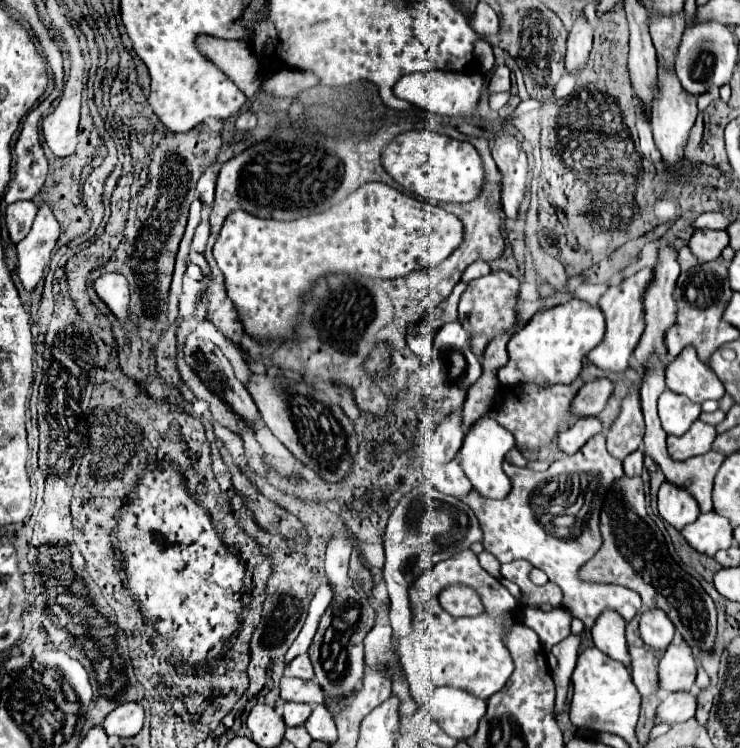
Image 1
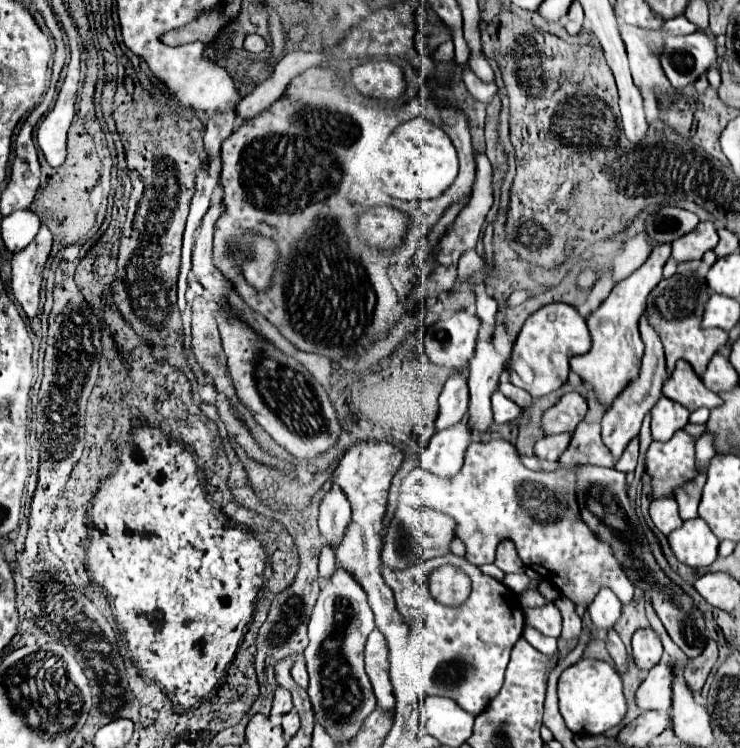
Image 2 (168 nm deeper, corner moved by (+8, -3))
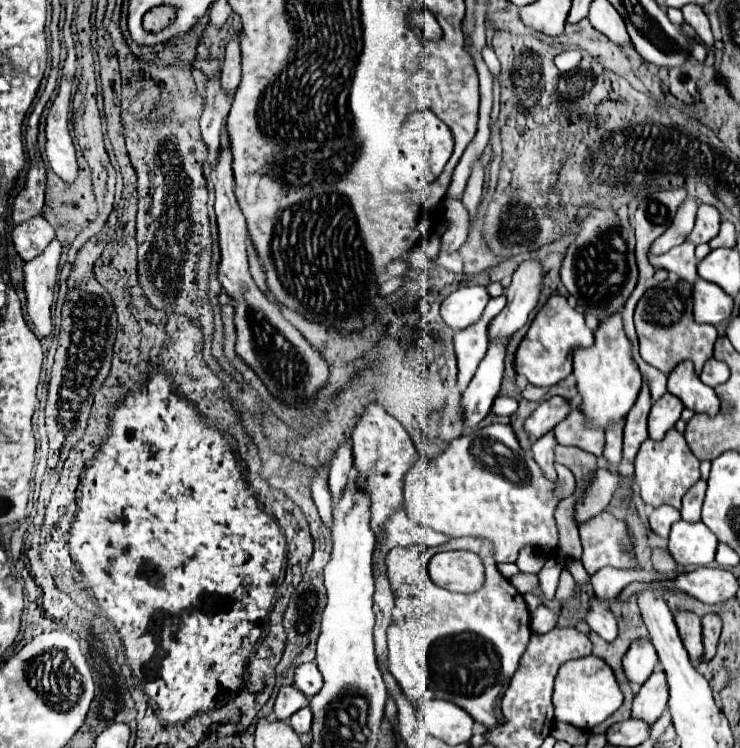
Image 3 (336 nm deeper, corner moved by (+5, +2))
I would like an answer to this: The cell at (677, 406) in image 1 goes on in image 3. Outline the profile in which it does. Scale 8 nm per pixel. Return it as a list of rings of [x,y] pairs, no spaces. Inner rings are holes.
[[[665,392],[651,408],[651,414],[649,414],[649,436],[653,440],[661,440],[667,430],[671,430],[675,426],[675,422],[681,418],[681,412],[683,412],[683,402]]]

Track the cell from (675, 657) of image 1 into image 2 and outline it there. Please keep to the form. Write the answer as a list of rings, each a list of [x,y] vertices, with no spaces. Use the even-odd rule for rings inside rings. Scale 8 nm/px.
[[[660,663],[650,669],[648,677],[636,691],[636,705],[640,711],[668,711],[672,705],[672,669]]]

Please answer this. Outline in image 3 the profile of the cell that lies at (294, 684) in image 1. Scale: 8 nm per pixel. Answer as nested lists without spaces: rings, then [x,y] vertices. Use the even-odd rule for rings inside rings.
[[[281,686],[279,694],[275,698],[273,712],[275,712],[277,720],[287,720],[289,716],[293,716],[297,710],[305,708],[307,704],[309,704],[309,700],[301,690],[297,690],[295,686]]]

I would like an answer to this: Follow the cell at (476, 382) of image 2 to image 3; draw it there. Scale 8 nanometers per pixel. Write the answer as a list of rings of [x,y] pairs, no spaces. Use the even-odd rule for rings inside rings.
[[[523,262],[513,274],[507,306],[489,322],[489,338],[511,338],[539,300],[543,270],[537,262]]]

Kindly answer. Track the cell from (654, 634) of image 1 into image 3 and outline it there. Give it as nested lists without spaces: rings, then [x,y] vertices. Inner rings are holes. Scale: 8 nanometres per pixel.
[[[637,638],[631,642],[629,652],[623,658],[623,670],[633,686],[641,686],[653,672],[655,664],[659,662],[657,652],[649,638]]]

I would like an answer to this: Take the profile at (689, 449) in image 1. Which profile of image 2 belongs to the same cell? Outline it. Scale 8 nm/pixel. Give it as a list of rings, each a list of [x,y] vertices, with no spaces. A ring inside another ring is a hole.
[[[682,429],[674,433],[674,437],[666,443],[658,443],[658,441],[650,443],[650,447],[644,453],[644,469],[652,477],[652,499],[674,497],[676,489],[680,489],[682,485],[686,485],[698,475],[694,465],[694,443],[696,439]]]

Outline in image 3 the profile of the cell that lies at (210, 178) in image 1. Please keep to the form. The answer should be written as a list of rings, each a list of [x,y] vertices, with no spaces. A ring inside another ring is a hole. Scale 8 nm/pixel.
[[[233,36],[227,44],[227,54],[223,60],[223,74],[221,74],[221,88],[229,94],[235,94],[241,84],[241,48],[237,36]]]

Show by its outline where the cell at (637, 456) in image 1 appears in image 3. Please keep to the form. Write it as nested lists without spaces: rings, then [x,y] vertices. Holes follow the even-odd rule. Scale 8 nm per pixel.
[[[643,384],[637,402],[633,404],[631,412],[627,414],[627,422],[625,422],[625,442],[623,442],[623,458],[633,462],[635,454],[639,450],[639,446],[643,444],[643,440],[649,438],[647,432],[647,416],[651,410],[651,396],[649,396],[649,388],[647,384]]]

